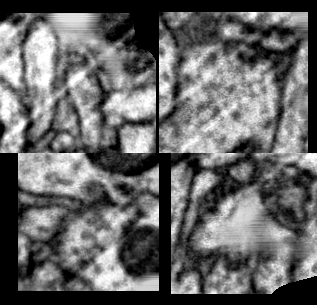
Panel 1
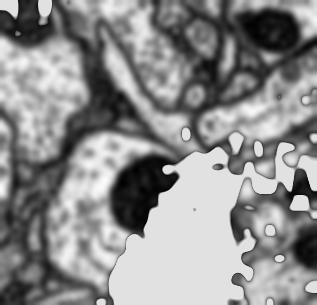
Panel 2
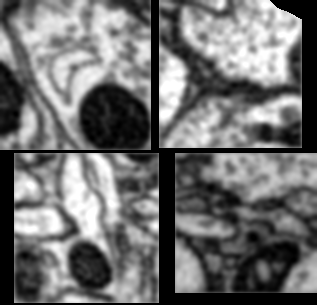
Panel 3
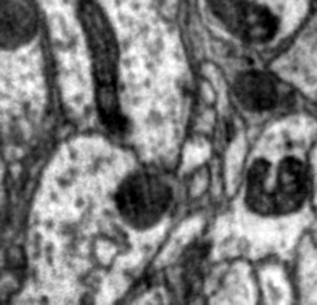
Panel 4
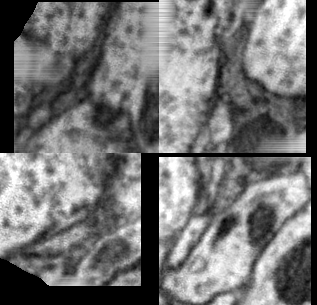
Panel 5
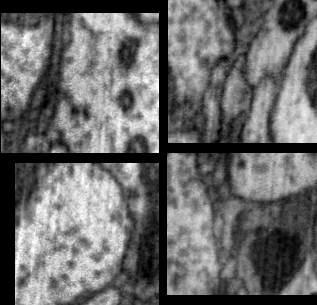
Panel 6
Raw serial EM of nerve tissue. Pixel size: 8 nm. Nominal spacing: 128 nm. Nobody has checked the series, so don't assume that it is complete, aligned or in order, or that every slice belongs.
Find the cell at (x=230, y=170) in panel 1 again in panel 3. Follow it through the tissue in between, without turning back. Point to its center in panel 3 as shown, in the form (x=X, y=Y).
(x=213, y=262)

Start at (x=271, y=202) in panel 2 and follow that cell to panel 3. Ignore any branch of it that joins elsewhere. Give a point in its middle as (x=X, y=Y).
(x=41, y=222)

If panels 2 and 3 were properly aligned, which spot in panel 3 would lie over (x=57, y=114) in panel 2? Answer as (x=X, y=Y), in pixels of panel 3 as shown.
(x=211, y=63)

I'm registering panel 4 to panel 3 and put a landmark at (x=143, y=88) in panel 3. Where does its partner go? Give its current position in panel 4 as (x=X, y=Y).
(x=104, y=181)

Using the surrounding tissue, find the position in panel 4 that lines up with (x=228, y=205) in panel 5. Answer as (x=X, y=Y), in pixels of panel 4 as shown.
(x=248, y=160)

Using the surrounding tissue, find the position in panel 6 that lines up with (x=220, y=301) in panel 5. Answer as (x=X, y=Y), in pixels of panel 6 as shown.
(x=269, y=114)

